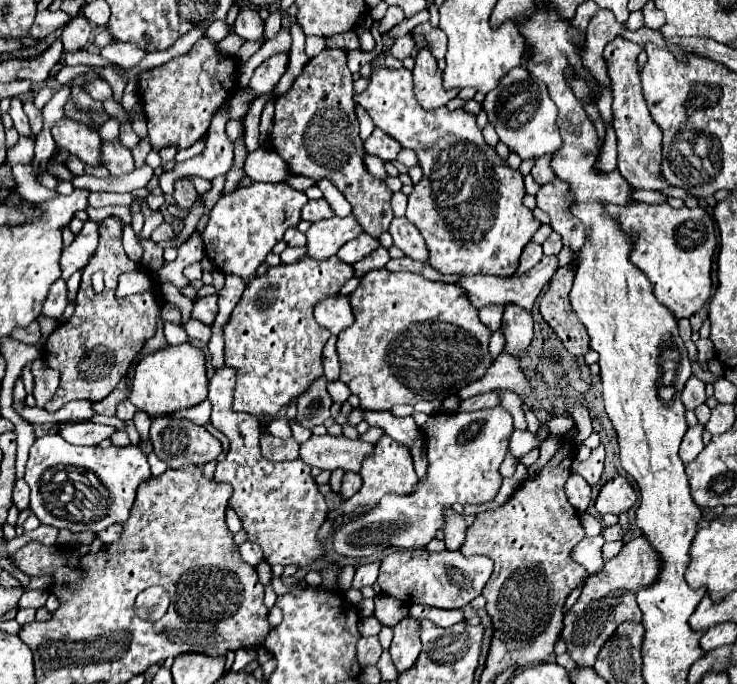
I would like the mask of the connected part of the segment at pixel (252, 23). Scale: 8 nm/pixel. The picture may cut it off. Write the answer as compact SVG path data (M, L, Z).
M241 7L239 15L233 23L233 31L249 41L255 41L263 35L263 19L259 17L259 13L255 9L249 7Z

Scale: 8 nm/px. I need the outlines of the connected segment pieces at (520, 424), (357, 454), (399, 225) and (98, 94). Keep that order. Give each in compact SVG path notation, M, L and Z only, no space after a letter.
M497 390L501 397L501 406L509 411L513 417L514 428L526 431L527 423L525 420L525 413L521 408L522 400L514 392L509 390Z
M311 435L299 449L301 459L311 467L335 471L353 471L359 473L359 467L365 455L371 453L371 443L363 443L359 439L347 439L343 435Z
M395 217L391 221L389 233L393 237L393 245L399 247L407 257L415 261L427 261L429 251L427 251L425 239L421 237L419 229L413 227L411 221L407 221L405 217Z
M91 79L91 81L87 81L87 83L83 85L83 89L85 89L91 97L101 99L101 101L105 101L105 99L113 97L109 83L107 83L107 81L103 81L103 79Z

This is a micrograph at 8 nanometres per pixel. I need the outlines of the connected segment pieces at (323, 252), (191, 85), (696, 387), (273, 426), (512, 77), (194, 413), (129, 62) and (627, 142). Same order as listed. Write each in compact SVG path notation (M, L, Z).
M331 217L323 221L315 221L305 237L307 237L307 255L317 261L325 261L341 249L347 241L355 239L361 233L361 225L355 221L355 217Z
M203 37L189 53L171 59L139 75L139 99L145 109L149 139L155 151L177 145L187 149L207 135L213 113L235 95L239 87L239 63L217 49L217 43Z
M691 377L681 393L681 401L685 405L685 409L695 409L701 403L705 403L705 383L699 381L697 377Z
M279 417L279 419L271 421L271 423L267 425L267 431L269 431L271 435L275 435L275 437L281 437L281 439L291 437L290 424L285 417Z
M523 65L513 67L501 81L495 91L489 91L483 101L483 111L489 117L489 123L495 127L499 141L509 147L511 153L517 153L525 159L539 159L543 155L555 157L561 147L561 137L557 129L557 107L549 97L549 91L543 81L535 79Z
M207 399L203 403L195 405L195 409L184 409L175 413L175 417L185 417L185 419L193 421L195 425L207 425L209 415L211 415L211 403Z
M117 41L117 43L111 43L111 45L103 47L101 55L105 59L109 59L111 63L119 65L121 69L131 69L131 67L135 67L145 57L145 51L139 49L139 47L133 47L129 43Z
M615 37L611 43L605 45L603 59L607 63L607 75L613 87L613 127L617 133L617 163L619 173L637 189L653 189L661 191L667 183L659 177L659 163L661 163L661 131L657 123L651 119L649 109L643 99L641 79L639 79L639 65L637 55L643 47Z

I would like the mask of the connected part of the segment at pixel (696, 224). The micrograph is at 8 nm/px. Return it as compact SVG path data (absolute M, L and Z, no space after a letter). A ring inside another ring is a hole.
M629 203L629 205L607 205L607 213L611 217L615 217L617 223L621 223L621 229L631 237L631 263L637 265L653 283L655 295L659 297L659 301L675 315L675 319L683 319L683 317L691 317L695 311L701 311L705 307L705 303L711 297L711 259L717 247L717 235L715 235L715 225L711 215L703 209L689 209L689 207L681 207L681 209L673 209L667 203Z

